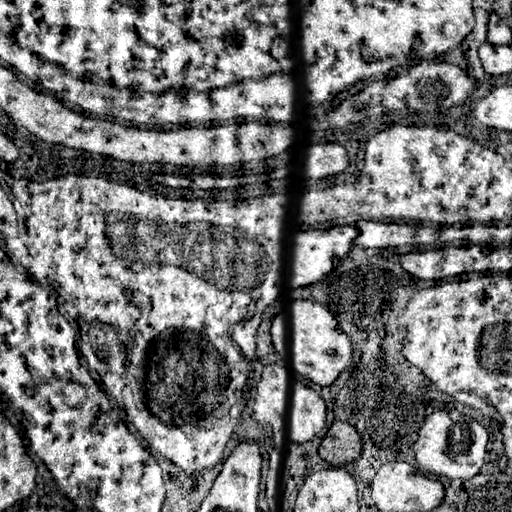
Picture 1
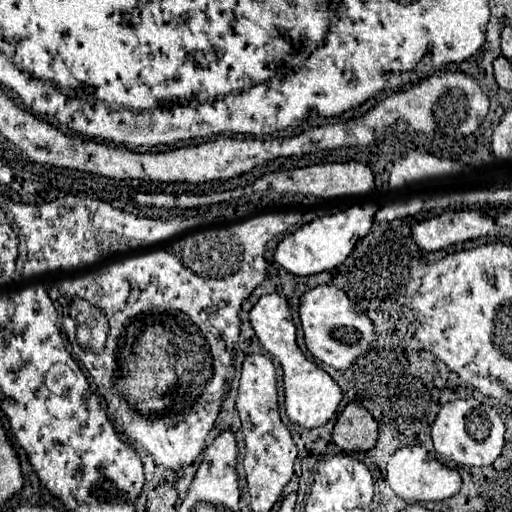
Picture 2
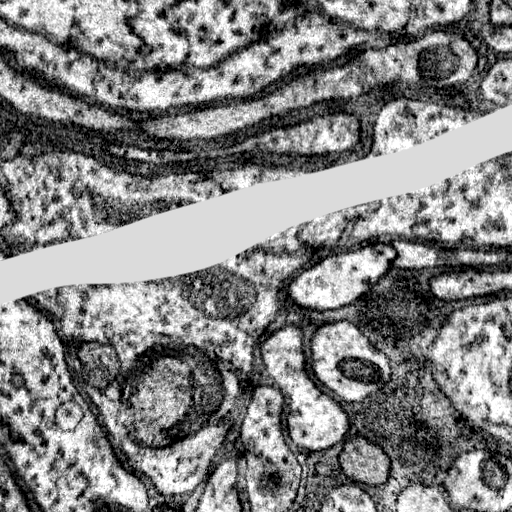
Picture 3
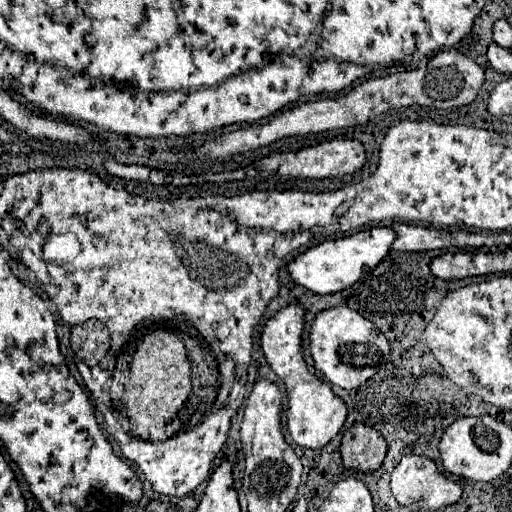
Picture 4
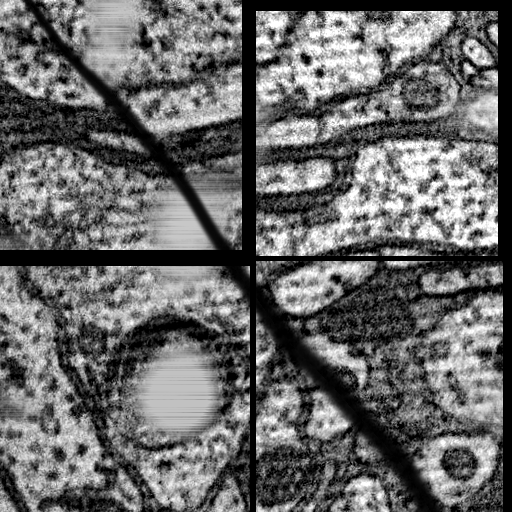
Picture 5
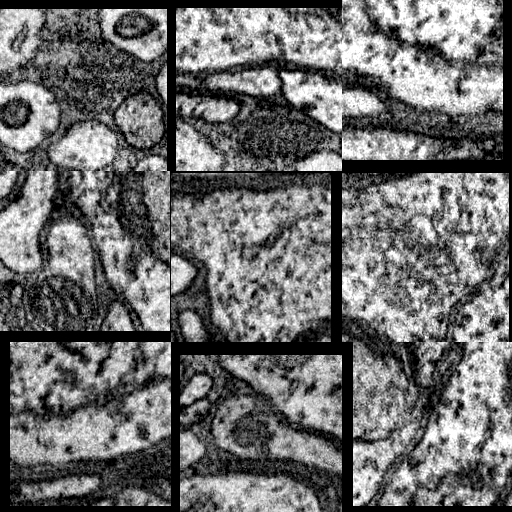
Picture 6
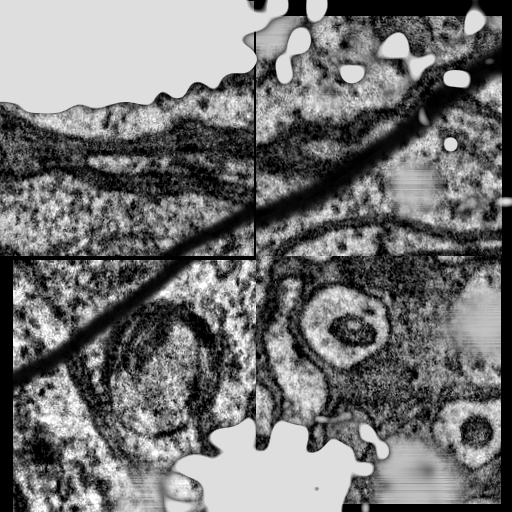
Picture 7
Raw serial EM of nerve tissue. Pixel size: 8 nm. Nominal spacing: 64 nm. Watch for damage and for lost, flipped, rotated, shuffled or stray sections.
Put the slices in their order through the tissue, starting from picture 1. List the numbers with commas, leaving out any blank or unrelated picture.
1, 2, 3, 4, 5, 6, 7

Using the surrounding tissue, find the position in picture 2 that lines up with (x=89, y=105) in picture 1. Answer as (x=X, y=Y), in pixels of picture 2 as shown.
(x=84, y=126)

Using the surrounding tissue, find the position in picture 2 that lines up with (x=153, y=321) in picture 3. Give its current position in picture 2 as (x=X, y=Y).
(x=141, y=276)

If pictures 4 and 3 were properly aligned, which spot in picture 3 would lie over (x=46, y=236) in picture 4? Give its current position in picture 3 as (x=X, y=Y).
(x=41, y=219)

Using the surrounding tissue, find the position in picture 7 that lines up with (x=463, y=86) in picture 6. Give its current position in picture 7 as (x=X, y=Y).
(x=216, y=111)

